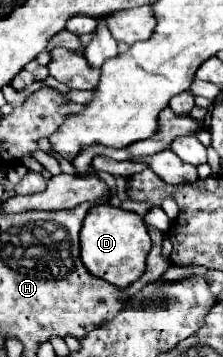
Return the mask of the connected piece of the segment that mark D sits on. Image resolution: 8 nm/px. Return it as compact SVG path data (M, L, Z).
M102 203L94 205L88 211L80 231L80 247L82 247L80 257L84 267L88 267L88 273L122 289L144 275L146 257L150 253L152 243L140 215L114 207L110 203Z

